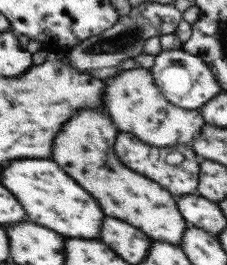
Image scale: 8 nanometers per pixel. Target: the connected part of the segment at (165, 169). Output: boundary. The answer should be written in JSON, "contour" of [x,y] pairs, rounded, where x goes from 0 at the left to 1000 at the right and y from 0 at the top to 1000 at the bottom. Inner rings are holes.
{"contour":[[[524,498],[507,562],[537,619],[564,619],[564,634],[599,634],[599,649],[634,649],[639,668],[670,664],[670,679],[687,679],[705,702],[722,694],[714,709],[731,713],[767,747],[859,732],[877,619],[863,615],[863,585],[837,551],[771,543],[753,555],[696,558],[617,536],[617,528],[568,498]],[[749,574],[793,574],[793,581],[802,581],[802,611],[775,619],[775,626],[736,619],[731,589],[740,589]]]}

